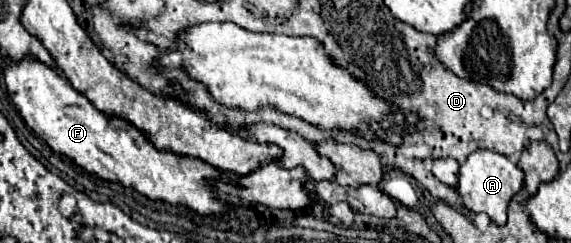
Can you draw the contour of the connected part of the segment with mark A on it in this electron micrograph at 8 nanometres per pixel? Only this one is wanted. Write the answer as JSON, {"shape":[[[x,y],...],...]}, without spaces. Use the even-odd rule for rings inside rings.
{"shape":[[[475,150],[459,170],[457,192],[463,198],[463,204],[473,212],[485,212],[495,224],[503,226],[507,222],[507,206],[511,198],[521,190],[523,174],[521,170],[503,154],[491,150]]]}

